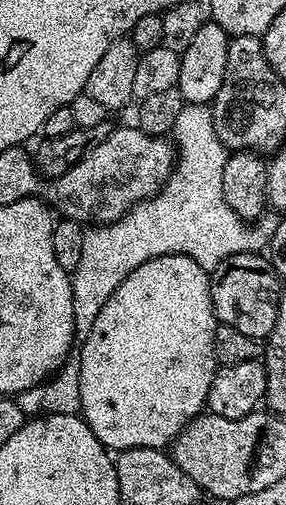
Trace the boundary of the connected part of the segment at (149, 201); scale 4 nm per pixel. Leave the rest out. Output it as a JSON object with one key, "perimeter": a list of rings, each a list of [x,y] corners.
{"perimeter":[[[184,104],[181,115],[177,115],[173,145],[177,150],[175,164],[166,185],[158,193],[144,197],[116,221],[107,225],[92,224],[84,232],[81,259],[75,272],[70,274],[76,334],[89,332],[93,319],[97,319],[101,307],[105,307],[105,299],[121,287],[129,271],[137,271],[137,267],[149,259],[183,253],[210,271],[229,259],[229,255],[262,254],[268,248],[268,234],[240,219],[233,207],[225,203],[221,179],[229,151],[221,139],[217,139],[217,131],[213,131],[210,105]]]}

